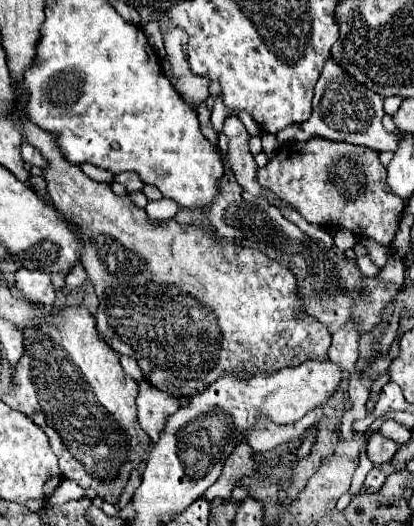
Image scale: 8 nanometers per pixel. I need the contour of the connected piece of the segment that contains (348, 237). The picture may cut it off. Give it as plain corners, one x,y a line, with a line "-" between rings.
336,228
336,232
334,232
334,242
336,242
336,246
338,246
340,252
352,248
356,244
356,240
358,238
350,230
346,230
346,228

